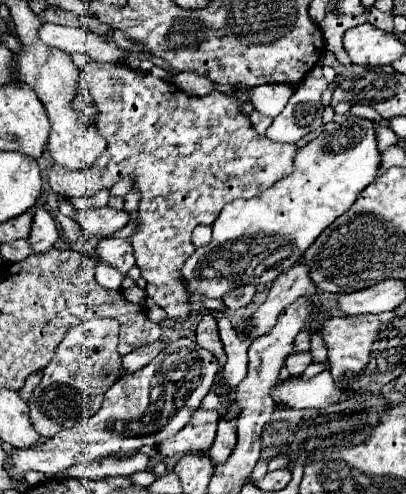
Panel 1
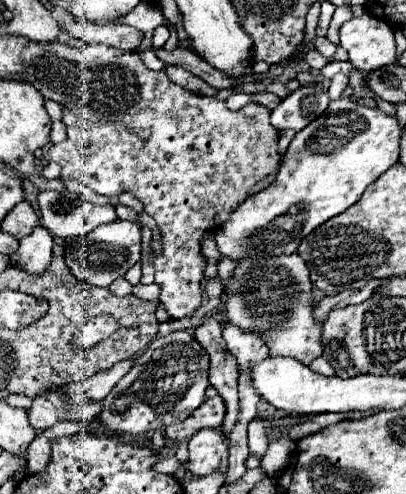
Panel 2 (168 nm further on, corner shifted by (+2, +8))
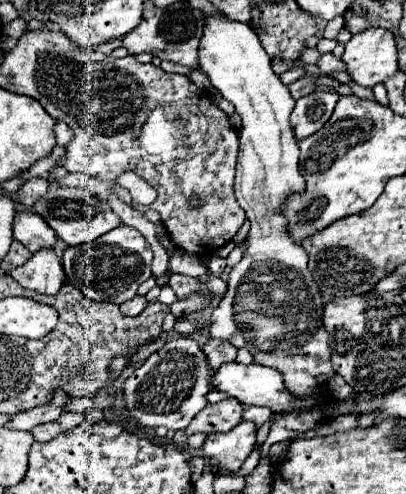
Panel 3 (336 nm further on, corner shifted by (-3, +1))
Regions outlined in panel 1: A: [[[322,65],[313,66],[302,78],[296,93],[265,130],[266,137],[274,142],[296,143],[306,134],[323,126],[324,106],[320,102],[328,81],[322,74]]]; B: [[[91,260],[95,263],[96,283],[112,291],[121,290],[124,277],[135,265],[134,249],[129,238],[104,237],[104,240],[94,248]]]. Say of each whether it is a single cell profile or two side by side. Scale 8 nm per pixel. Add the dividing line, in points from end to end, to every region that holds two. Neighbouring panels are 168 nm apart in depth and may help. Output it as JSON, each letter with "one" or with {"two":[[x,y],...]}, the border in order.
{"A":"one","B":{"two":[[94,262],[97,260],[106,263],[125,274]]}}

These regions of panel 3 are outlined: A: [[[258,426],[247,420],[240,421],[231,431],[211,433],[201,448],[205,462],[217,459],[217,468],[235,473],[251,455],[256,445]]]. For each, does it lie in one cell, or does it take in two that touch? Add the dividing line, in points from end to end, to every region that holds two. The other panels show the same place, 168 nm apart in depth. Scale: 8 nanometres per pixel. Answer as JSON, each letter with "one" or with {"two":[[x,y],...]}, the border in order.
{"A":"one"}

